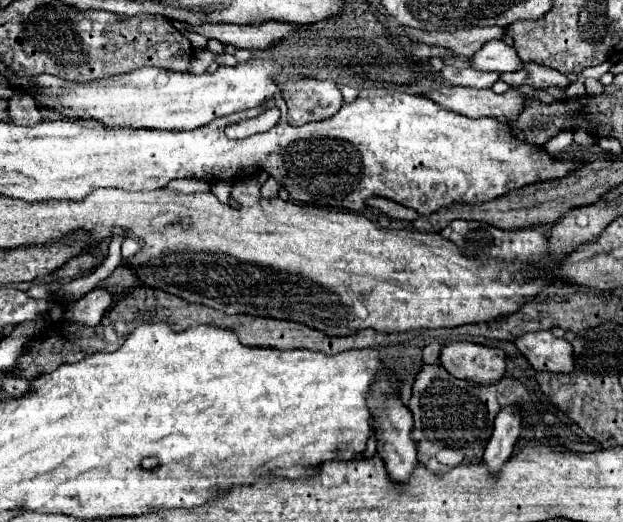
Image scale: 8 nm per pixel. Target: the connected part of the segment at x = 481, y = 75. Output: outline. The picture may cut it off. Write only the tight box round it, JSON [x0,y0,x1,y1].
[442,66,500,88]

